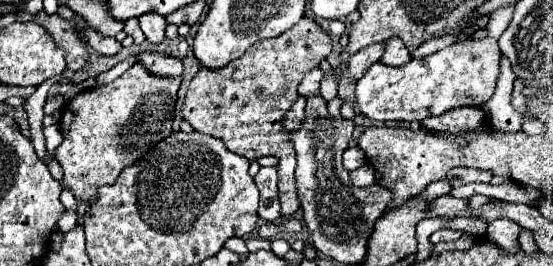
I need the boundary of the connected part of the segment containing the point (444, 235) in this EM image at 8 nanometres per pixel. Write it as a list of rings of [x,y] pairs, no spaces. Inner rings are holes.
[[[441,229],[436,231],[436,233],[430,237],[430,241],[432,241],[432,243],[451,242],[460,239],[462,235],[464,235],[462,231]]]

